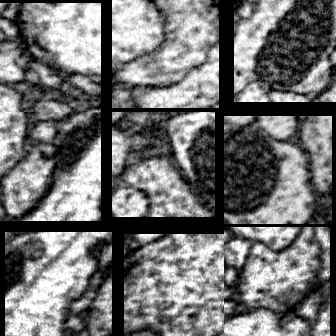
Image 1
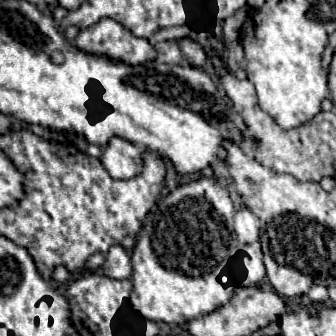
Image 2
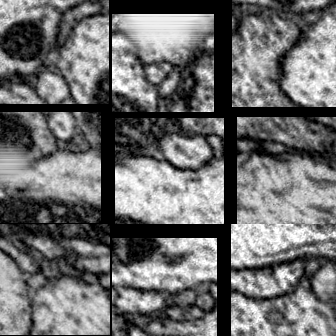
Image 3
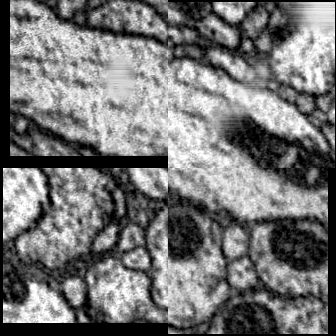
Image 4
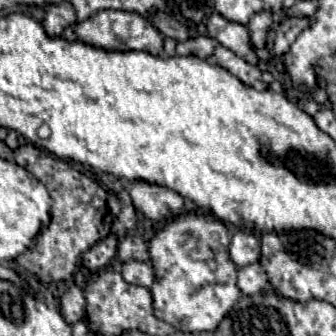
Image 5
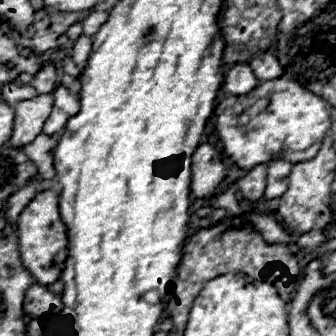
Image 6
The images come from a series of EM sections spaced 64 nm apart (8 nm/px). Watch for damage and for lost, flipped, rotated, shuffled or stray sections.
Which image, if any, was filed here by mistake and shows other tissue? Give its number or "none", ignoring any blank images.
none

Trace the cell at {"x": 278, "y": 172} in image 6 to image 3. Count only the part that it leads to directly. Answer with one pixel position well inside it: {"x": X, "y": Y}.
{"x": 154, "y": 73}

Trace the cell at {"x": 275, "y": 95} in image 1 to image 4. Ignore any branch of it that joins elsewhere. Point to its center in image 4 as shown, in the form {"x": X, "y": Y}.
{"x": 242, "y": 275}

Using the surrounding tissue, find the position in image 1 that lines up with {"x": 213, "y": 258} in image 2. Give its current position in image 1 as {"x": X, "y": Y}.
{"x": 263, "y": 155}

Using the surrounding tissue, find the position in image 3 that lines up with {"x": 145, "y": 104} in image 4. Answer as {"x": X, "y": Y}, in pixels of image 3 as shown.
{"x": 218, "y": 211}

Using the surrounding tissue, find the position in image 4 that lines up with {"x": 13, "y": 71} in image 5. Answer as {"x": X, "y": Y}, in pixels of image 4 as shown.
{"x": 22, "y": 58}

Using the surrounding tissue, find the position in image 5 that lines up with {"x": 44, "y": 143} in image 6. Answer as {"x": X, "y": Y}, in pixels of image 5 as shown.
{"x": 212, "y": 49}

